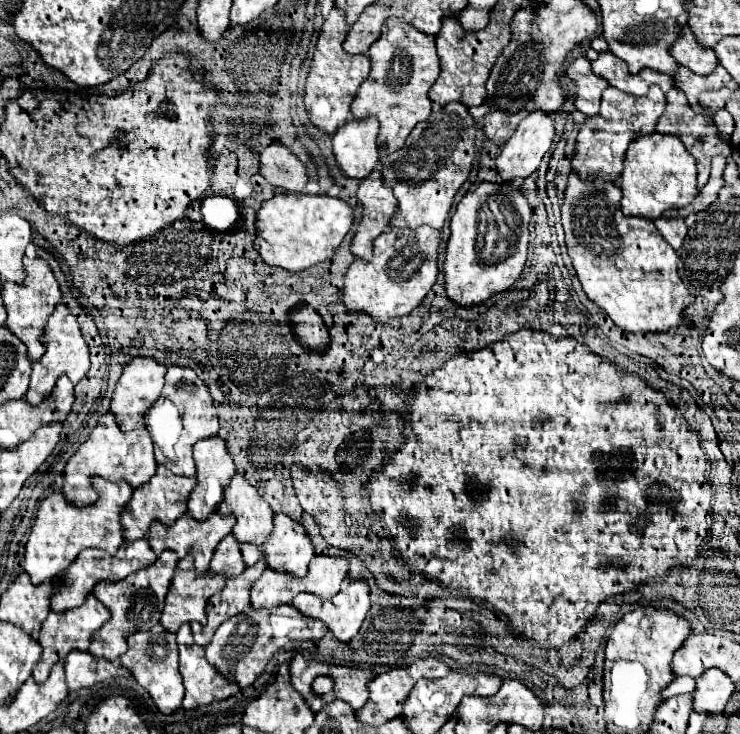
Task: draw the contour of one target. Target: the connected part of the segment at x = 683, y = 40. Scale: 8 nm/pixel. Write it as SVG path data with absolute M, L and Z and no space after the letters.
M691 28L681 30L681 36L671 46L669 52L679 64L689 68L695 74L711 74L719 66L717 54L711 48L699 46Z

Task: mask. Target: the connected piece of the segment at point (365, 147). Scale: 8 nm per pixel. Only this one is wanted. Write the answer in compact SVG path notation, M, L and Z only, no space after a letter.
M369 116L367 120L353 118L333 134L333 154L335 154L337 164L343 170L343 174L347 174L351 178L365 178L367 174L371 174L377 168L377 164L379 164L377 134L379 134L379 120L375 116Z

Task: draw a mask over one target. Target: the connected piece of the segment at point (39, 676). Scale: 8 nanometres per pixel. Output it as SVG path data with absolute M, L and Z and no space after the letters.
M93 594L87 596L87 600L79 606L79 608L69 608L63 612L49 612L47 620L41 626L39 632L39 644L43 646L43 656L39 660L39 664L35 664L33 670L33 680L37 680L37 684L45 682L51 666L59 660L63 660L71 650L87 650L87 646L91 644L91 636L111 618L111 612L107 610L107 606L103 606Z

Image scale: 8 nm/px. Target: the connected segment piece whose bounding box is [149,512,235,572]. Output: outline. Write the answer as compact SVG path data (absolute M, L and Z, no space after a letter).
M185 512L179 520L175 520L173 526L167 526L167 524L155 520L149 528L149 546L153 548L155 554L161 554L165 548L175 550L179 554L179 558L183 558L185 554L193 554L195 570L205 572L209 568L215 546L219 544L219 540L223 540L223 536L227 536L233 530L233 524L235 524L235 516L221 516L219 512L213 512L207 520L199 522L189 512Z

